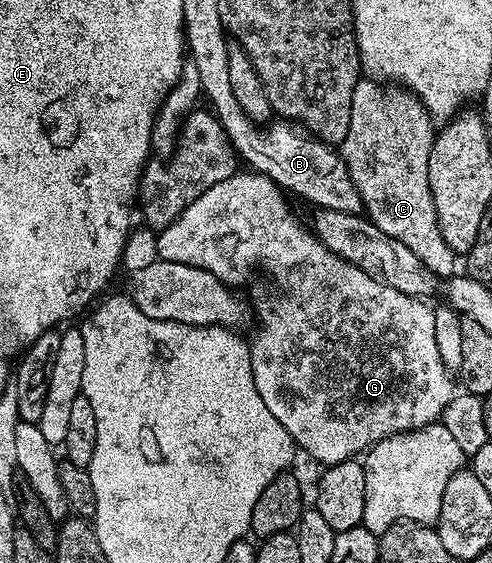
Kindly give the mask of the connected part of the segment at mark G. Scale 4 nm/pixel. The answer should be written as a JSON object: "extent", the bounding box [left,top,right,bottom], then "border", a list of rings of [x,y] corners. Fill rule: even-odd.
{"extent":[157,169,457,467],"border":[[[249,169],[240,170],[234,175],[230,175],[225,181],[217,181],[217,185],[205,187],[199,196],[189,203],[183,212],[176,214],[158,232],[157,249],[159,258],[165,263],[180,263],[189,269],[202,273],[208,271],[228,285],[239,285],[251,275],[254,267],[260,267],[281,290],[276,295],[267,295],[257,307],[257,323],[259,328],[255,331],[255,336],[250,336],[249,346],[251,349],[251,368],[253,369],[253,385],[257,385],[257,393],[261,393],[261,401],[281,421],[285,433],[294,441],[296,448],[303,451],[311,459],[316,459],[323,467],[332,467],[341,461],[362,456],[364,452],[375,446],[383,439],[388,439],[394,435],[401,435],[406,431],[416,431],[422,427],[443,419],[443,410],[449,405],[449,401],[457,393],[457,383],[453,380],[453,373],[445,365],[441,353],[437,351],[437,329],[433,329],[435,320],[435,307],[430,302],[422,298],[406,295],[381,280],[373,278],[365,269],[359,269],[349,261],[341,258],[337,252],[331,250],[322,238],[310,226],[306,227],[297,216],[291,212],[291,207],[287,204],[288,196],[282,187],[278,187],[272,179],[264,175],[254,173]]]}

